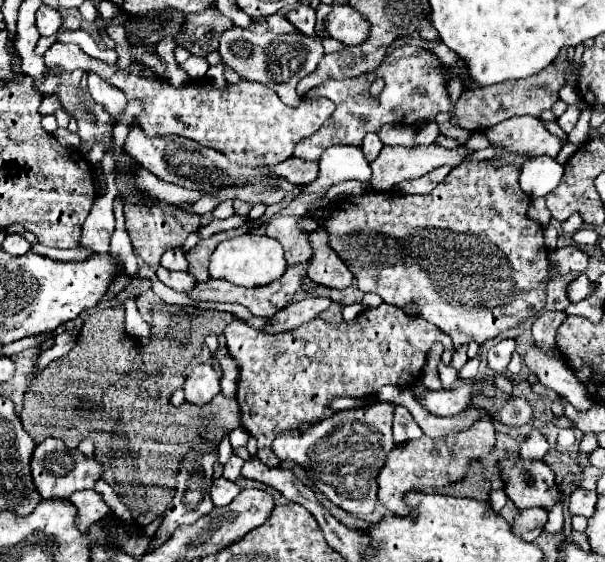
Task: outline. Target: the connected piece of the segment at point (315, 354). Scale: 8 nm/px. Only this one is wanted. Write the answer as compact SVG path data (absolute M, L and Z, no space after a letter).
M381 303L375 309L365 309L357 319L343 321L339 327L333 327L323 319L313 319L299 325L297 329L279 335L267 335L261 329L249 327L241 319L233 319L225 329L225 337L231 355L241 367L241 379L237 389L241 423L243 429L257 439L257 457L267 467L279 467L281 463L271 451L273 439L281 431L297 429L303 423L317 423L323 417L323 407L331 397L361 399L375 393L377 387L383 385L413 387L421 379L421 369L435 341L441 341L445 349L453 349L449 337L437 331L433 323L427 323L425 319L409 319L401 309L387 303Z

